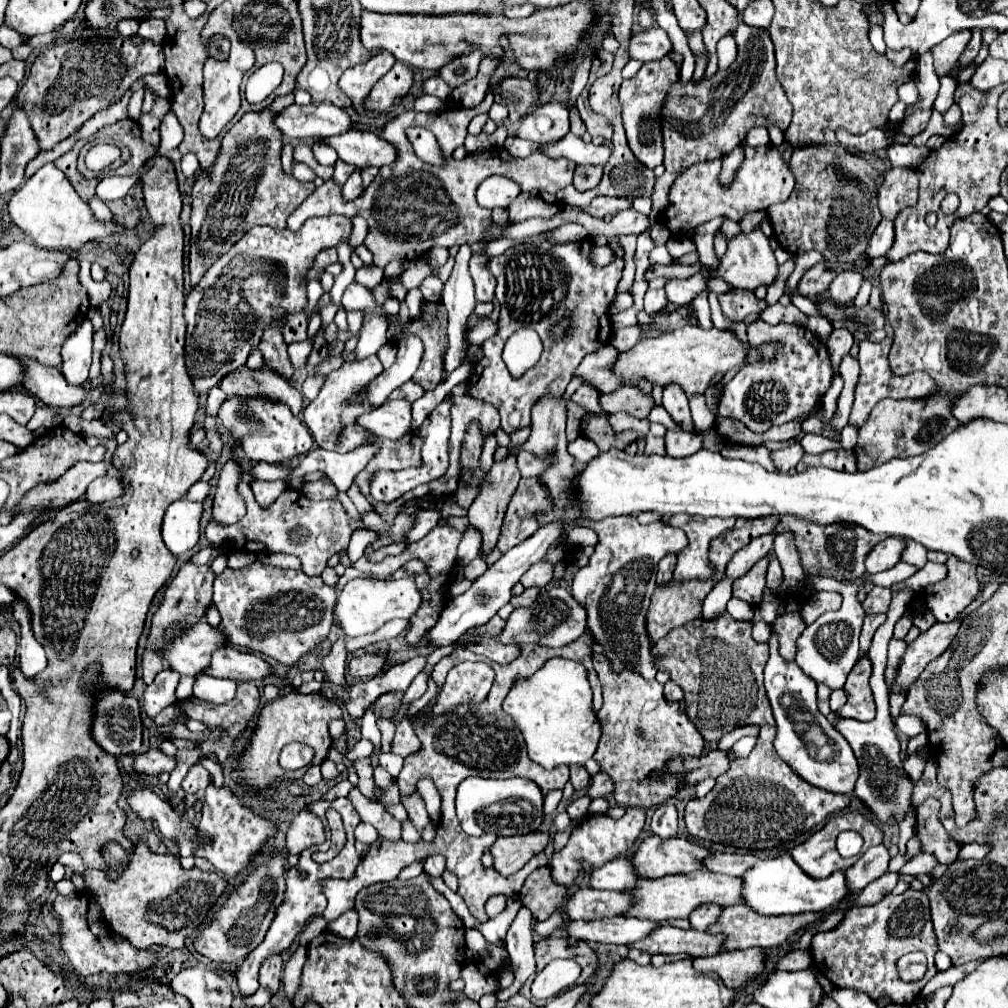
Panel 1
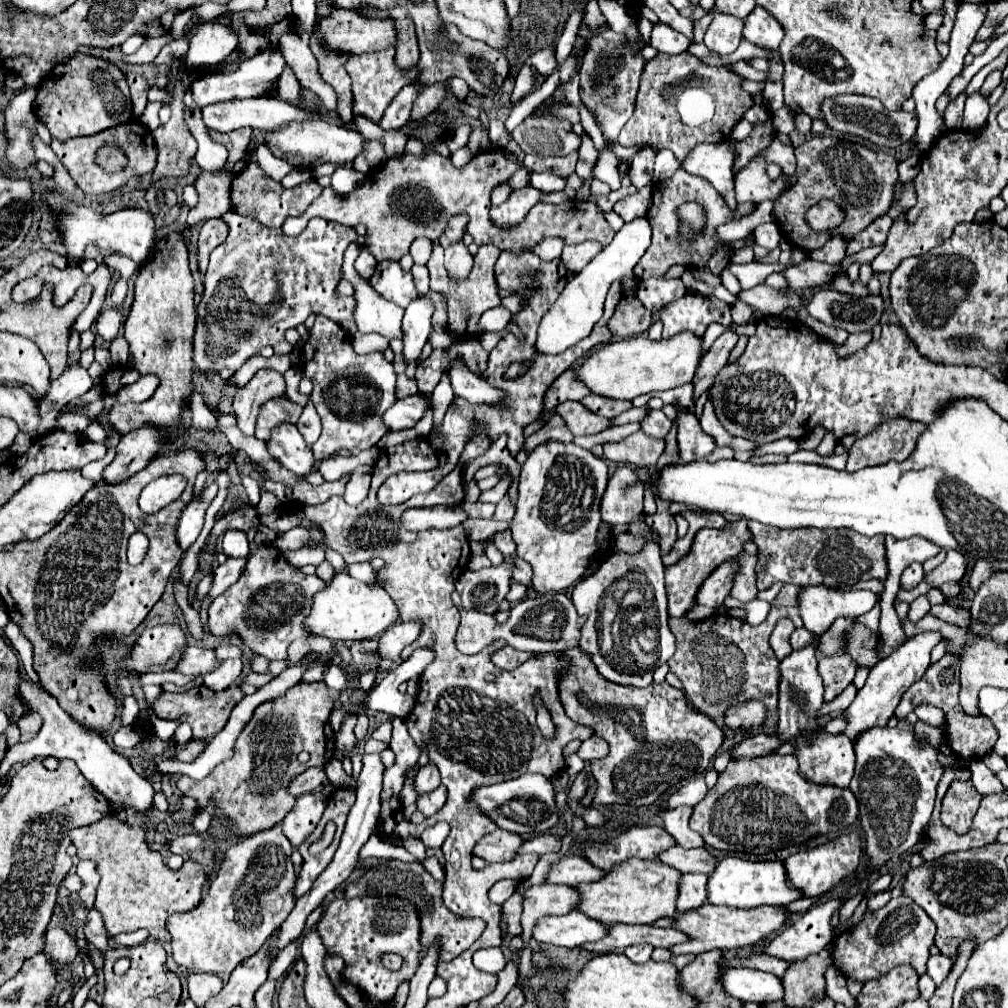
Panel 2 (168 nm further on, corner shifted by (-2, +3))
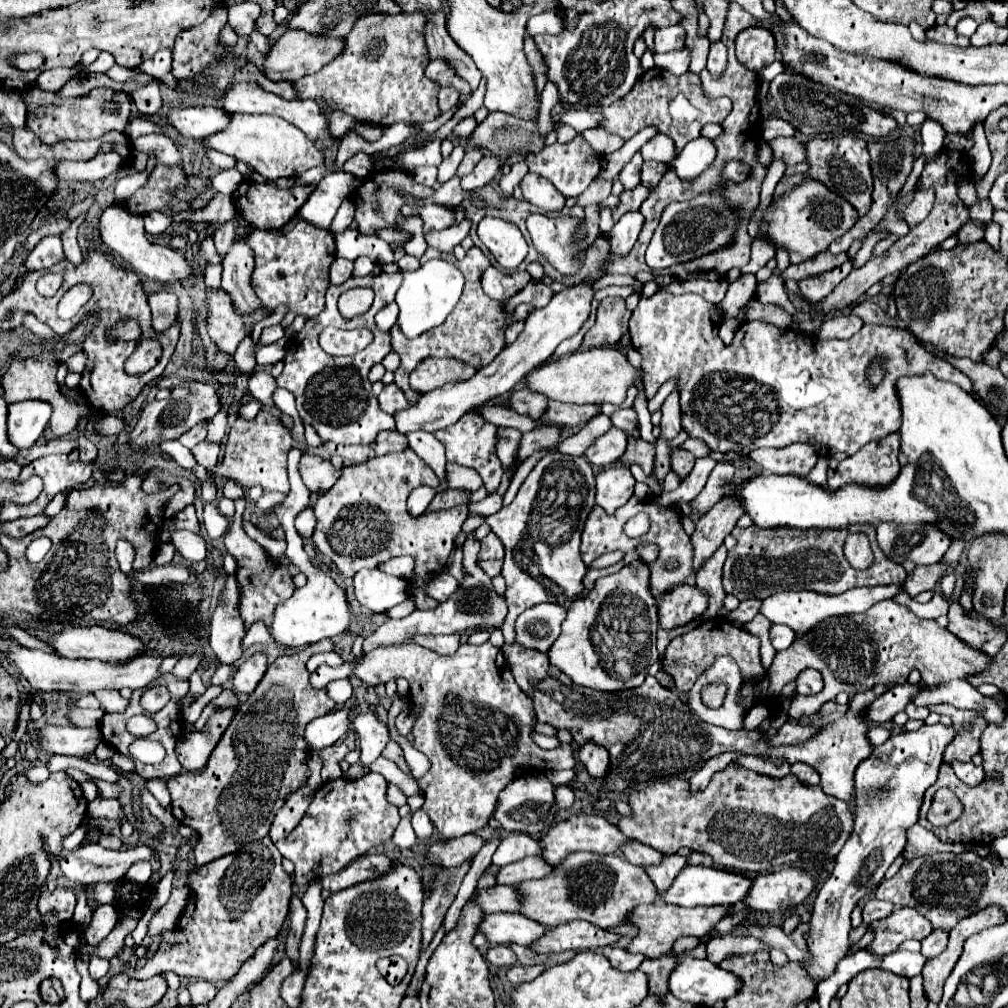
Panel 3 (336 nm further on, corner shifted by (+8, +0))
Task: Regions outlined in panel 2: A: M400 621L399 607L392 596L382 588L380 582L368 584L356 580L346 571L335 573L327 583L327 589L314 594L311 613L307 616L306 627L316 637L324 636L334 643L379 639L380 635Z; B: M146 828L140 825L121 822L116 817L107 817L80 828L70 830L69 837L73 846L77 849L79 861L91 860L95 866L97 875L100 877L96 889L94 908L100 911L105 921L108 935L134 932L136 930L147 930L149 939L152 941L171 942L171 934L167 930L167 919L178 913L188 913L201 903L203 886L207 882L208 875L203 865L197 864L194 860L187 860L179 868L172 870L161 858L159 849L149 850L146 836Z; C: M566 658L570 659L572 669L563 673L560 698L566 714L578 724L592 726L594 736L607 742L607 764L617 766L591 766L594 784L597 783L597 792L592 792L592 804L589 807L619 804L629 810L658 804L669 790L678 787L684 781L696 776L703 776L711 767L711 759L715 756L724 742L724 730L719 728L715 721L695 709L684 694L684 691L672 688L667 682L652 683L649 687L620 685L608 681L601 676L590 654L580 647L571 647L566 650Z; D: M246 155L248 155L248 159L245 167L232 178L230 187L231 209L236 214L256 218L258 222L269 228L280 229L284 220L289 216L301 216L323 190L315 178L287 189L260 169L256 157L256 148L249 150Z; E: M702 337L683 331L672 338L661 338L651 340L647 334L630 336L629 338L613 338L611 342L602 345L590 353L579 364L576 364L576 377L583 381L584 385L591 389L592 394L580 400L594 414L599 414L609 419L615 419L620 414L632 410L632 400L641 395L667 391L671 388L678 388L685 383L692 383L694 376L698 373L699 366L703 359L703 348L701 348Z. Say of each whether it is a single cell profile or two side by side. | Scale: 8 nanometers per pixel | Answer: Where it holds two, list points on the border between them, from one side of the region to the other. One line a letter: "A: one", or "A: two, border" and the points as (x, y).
A: one
B: one
C: one
D: one
E: two, border (592, 393), (612, 397), (631, 401)

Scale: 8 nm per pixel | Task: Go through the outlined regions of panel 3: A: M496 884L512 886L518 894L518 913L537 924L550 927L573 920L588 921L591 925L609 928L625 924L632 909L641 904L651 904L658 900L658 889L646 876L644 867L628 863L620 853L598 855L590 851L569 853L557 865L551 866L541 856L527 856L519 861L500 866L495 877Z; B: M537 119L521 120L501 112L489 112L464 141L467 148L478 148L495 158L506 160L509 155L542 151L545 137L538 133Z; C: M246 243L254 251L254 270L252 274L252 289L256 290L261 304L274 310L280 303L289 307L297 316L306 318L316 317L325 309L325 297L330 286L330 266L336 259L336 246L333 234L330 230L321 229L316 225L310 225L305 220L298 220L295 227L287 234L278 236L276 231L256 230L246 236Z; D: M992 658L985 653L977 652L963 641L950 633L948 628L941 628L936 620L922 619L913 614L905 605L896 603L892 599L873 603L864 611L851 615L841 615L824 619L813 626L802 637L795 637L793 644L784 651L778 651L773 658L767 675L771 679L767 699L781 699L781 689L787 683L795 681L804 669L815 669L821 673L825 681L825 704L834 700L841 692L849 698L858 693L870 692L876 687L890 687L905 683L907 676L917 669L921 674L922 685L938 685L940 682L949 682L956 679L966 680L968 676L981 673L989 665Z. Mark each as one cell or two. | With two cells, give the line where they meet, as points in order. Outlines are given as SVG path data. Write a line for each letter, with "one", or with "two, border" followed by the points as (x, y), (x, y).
A: two, border (552, 866), (544, 876), (521, 880), (512, 886)
B: one
C: one
D: one

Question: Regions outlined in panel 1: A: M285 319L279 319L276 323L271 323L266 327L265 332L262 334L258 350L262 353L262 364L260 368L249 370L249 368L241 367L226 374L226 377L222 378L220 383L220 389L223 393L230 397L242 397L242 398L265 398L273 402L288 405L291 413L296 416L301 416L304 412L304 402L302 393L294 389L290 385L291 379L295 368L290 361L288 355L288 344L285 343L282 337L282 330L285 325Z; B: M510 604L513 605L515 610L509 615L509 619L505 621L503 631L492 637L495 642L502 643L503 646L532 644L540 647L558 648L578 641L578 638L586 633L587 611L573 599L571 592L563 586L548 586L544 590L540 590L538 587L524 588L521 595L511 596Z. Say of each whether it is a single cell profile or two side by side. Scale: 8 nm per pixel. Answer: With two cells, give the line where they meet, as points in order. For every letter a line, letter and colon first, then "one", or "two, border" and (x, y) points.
A: two, border (260, 368), (266, 367), (288, 380)
B: two, border (540, 590), (528, 606), (515, 608)

